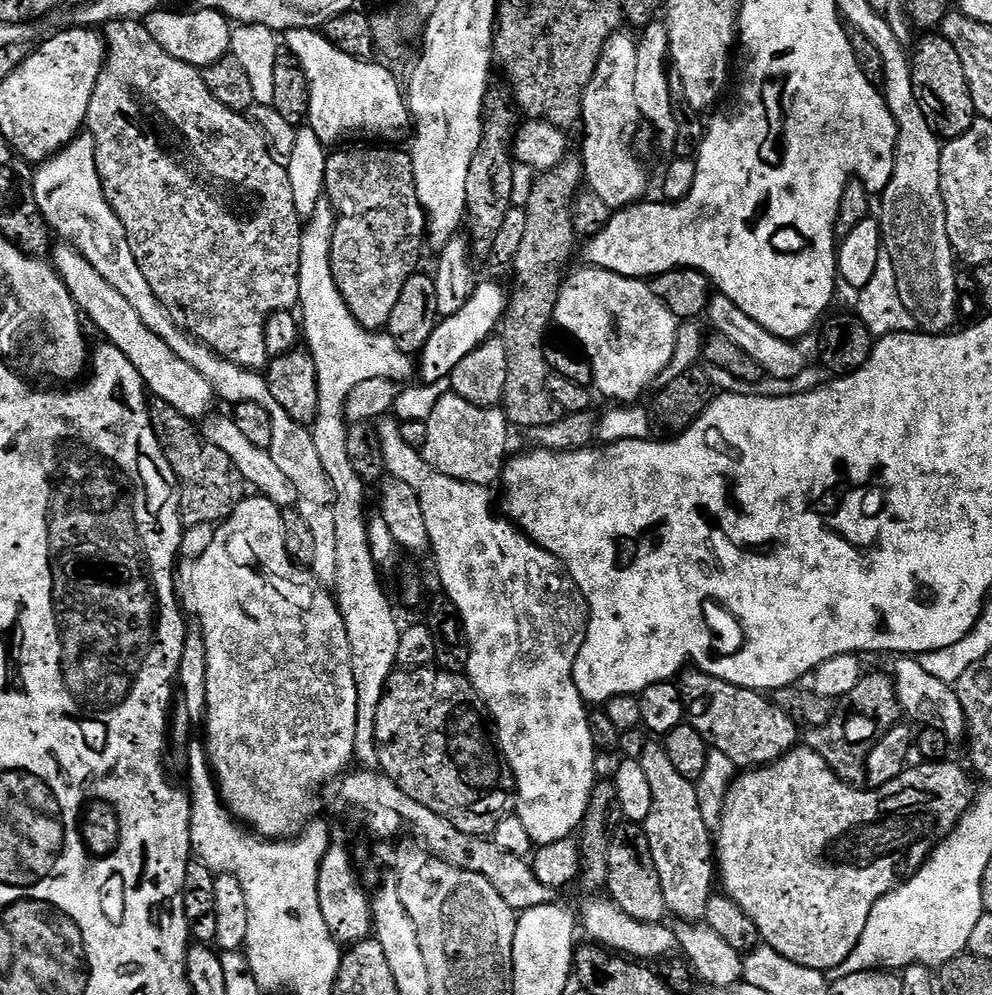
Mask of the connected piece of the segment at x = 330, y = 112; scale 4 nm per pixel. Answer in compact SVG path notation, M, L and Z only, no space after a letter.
M292 29L286 34L286 40L287 51L296 56L308 79L307 127L312 128L326 146L344 146L349 142L400 142L396 140L407 132L409 135L406 92L403 87L400 89L390 69L338 50L320 30Z

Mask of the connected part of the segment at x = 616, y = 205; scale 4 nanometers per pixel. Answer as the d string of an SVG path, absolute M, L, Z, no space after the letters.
M624 32L616 33L608 40L603 48L603 54L599 58L595 68L594 78L590 80L584 93L581 93L581 123L584 128L584 144L582 156L584 158L584 178L587 187L598 198L605 202L606 206L614 212L622 208L632 207L643 201L648 190L648 174L633 150L633 140L636 130L642 119L642 114L636 102L634 85L636 81L636 69L638 67L637 41L625 35Z

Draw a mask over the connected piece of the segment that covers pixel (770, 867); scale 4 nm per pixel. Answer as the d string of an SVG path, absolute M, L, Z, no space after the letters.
M797 746L787 752L780 760L773 764L765 764L762 768L744 770L732 781L731 788L724 800L724 809L721 814L718 835L714 840L714 860L718 865L718 884L722 887L723 895L730 899L750 918L754 918L754 926L758 926L761 941L767 947L774 949L782 958L790 958L790 962L798 962L798 966L806 966L810 970L831 973L831 968L843 969L847 965L854 946L862 938L862 930L866 930L866 918L870 918L870 910L883 896L890 894L897 886L909 880L928 861L929 856L944 837L949 836L961 818L968 813L974 799L973 777L963 772L956 764L951 762L927 763L920 762L917 768L905 767L898 778L889 784L883 784L875 790L865 790L863 787L851 788L839 780L837 769L831 768L819 754L815 747L803 748Z

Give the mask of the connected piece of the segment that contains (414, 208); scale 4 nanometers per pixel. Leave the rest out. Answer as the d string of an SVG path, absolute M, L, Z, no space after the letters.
M352 146L347 150L336 150L329 155L324 171L326 199L336 211L332 273L350 314L354 314L363 328L373 330L387 329L390 314L394 314L394 306L398 306L402 286L406 286L410 277L417 275L420 251L426 248L425 212L415 189L412 158L407 151L399 152L396 148L399 147Z

